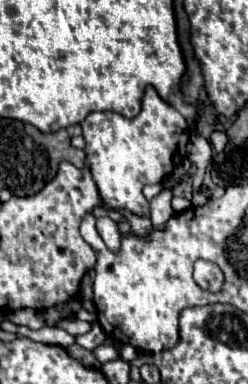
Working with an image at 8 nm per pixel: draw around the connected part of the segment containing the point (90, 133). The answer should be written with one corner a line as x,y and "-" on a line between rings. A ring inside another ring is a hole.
152,86
144,92
138,116
124,118
116,112
92,112
82,122
82,136
86,140
88,166
102,204
110,210
130,210
144,218
150,216
150,204
144,198
142,188
146,184
162,182
172,168
186,158
186,144
190,140
186,118
166,104

